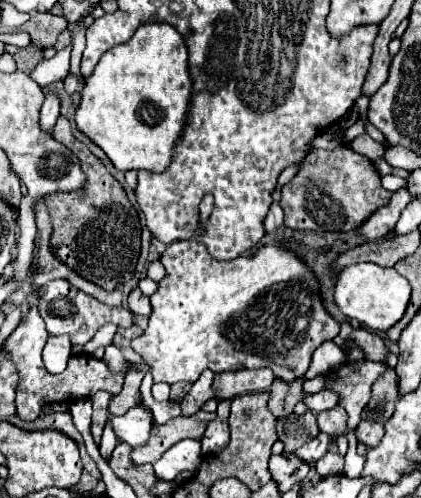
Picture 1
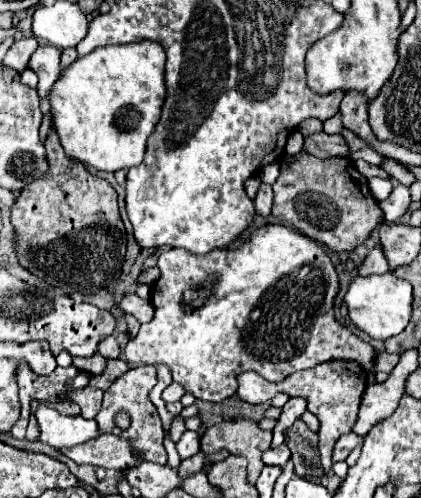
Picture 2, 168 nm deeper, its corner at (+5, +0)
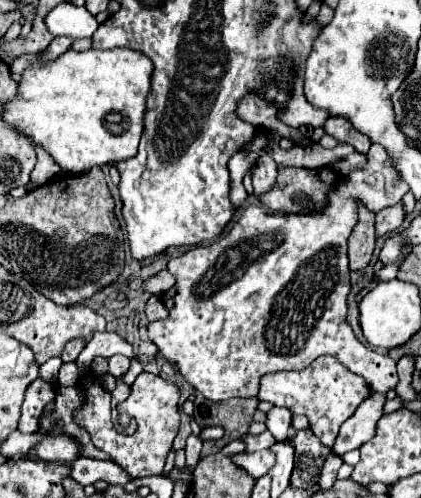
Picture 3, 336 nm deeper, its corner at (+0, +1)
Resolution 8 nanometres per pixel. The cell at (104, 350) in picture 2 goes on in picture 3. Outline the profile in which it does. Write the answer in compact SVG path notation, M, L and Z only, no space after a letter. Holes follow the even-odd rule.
M113 355L113 357L109 357L109 369L107 369L107 373L111 373L113 377L123 377L129 371L129 365L131 365L129 357L125 357L125 355Z

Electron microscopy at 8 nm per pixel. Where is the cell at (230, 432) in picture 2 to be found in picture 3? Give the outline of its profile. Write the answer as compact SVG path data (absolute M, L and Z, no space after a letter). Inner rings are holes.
M265 431L265 433L261 433L261 435L255 435L255 437L253 437L253 435L245 435L243 441L247 443L247 451L267 449L269 445L275 443L275 439L273 439L273 435L269 435L269 431Z

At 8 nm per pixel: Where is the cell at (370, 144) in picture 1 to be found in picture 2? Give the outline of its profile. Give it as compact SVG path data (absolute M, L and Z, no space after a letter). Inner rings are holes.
M318 132L312 136L306 136L304 150L318 158L332 158L332 156L348 156L350 148L346 146L346 140L340 134L326 134Z

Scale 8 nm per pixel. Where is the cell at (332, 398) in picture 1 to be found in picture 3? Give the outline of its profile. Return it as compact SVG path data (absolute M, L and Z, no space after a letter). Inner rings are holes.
M273 407L271 411L267 411L265 425L267 425L267 431L277 441L285 441L287 439L287 431L291 427L291 411L287 407Z

